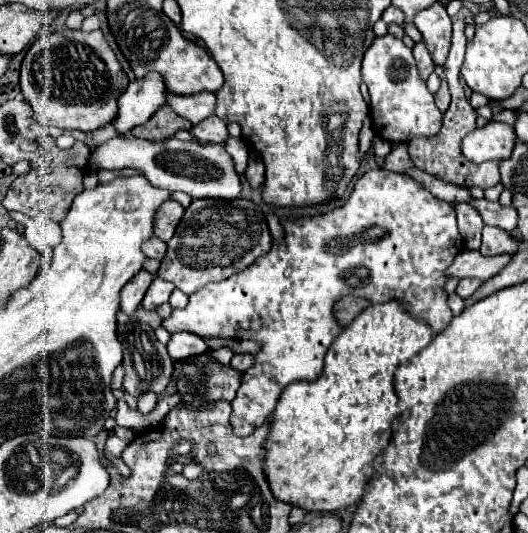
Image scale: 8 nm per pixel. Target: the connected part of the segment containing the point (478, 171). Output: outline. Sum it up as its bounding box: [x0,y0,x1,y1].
[409,20,501,188]

